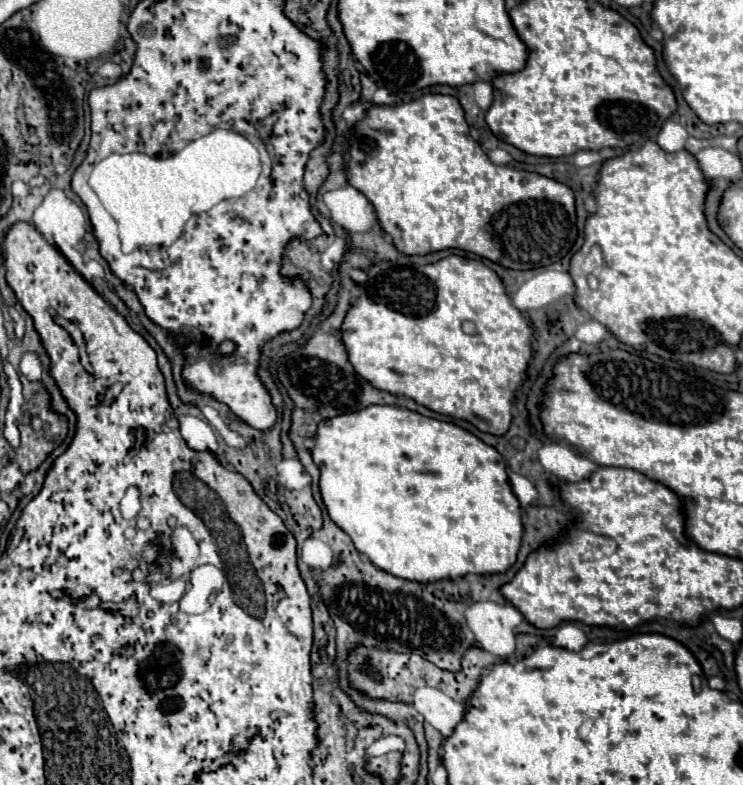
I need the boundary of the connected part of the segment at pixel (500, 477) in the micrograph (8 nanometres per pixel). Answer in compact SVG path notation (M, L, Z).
M370 405L366 409L354 411L354 413L344 413L332 419L326 419L318 425L316 431L316 445L310 451L314 463L320 469L320 495L322 501L326 505L326 511L330 515L330 519L344 531L350 535L354 547L366 555L376 567L380 567L382 571L388 571L390 575L402 577L402 579L416 579L416 581L436 581L436 579L454 579L454 577L462 577L466 573L476 573L476 575L484 575L484 573L504 573L514 561L516 561L516 553L520 549L520 541L522 541L522 519L520 519L520 503L514 497L510 483L508 483L508 473L506 473L506 463L502 461L502 455L486 445L484 441L480 441L476 435L468 433L466 429L448 423L448 421L438 421L432 417L424 417L416 411L408 411L408 409L400 409L394 405Z

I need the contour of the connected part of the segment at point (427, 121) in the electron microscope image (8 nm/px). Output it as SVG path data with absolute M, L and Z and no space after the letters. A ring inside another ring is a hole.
M428 93L428 95L422 95L420 99L414 99L410 103L398 103L394 107L392 105L370 105L364 119L360 119L360 123L356 125L356 129L350 137L348 183L368 197L368 201L372 203L372 207L376 211L380 227L384 229L384 233L388 233L392 237L394 247L406 255L426 255L430 251L440 251L440 249L452 247L452 249L464 249L464 251L476 253L476 255L490 259L490 261L494 261L502 267L508 267L508 269L538 269L538 267L548 267L548 265L560 261L574 245L576 233L578 233L572 189L554 181L554 179L538 175L538 173L514 169L508 165L494 165L488 159L488 155L480 149L480 145L468 135L468 123L464 119L464 111L462 111L458 99L450 97L450 95Z

